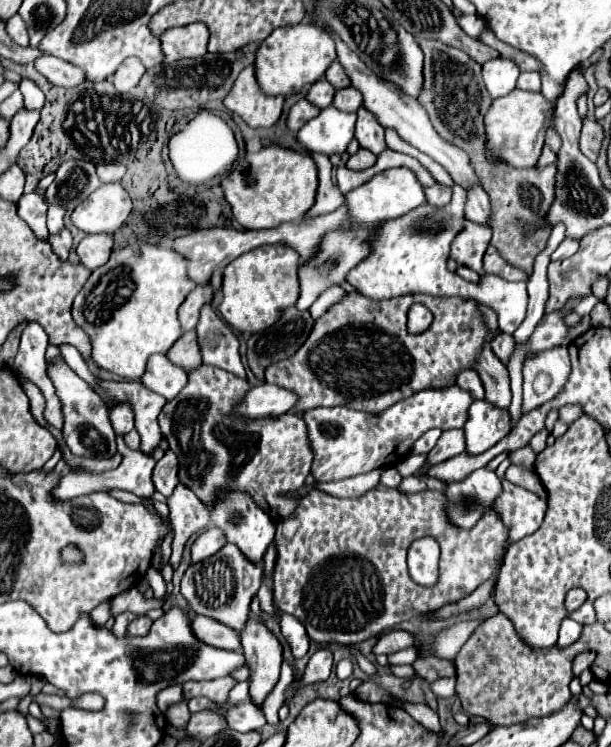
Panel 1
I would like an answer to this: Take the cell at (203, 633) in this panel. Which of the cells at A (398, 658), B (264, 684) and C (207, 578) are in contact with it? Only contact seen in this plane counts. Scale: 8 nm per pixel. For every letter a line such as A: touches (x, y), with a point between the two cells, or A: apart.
A: apart
B: touches (240, 641)
C: touches (217, 620)

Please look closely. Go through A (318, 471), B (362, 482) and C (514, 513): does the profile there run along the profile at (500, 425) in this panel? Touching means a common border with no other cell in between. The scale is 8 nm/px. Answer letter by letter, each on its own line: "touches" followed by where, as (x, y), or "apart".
A: touches (467, 413)
B: apart
C: apart

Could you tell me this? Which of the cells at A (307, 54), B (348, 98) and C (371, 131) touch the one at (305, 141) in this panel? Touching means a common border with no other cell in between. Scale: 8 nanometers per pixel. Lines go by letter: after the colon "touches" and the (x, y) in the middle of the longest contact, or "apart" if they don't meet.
A: apart
B: touches (343, 110)
C: touches (355, 124)

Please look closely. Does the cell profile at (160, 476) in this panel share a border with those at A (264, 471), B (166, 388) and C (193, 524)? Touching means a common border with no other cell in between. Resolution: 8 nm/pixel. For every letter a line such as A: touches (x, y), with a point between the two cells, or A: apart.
A: touches (177, 461)
B: apart
C: touches (173, 490)

